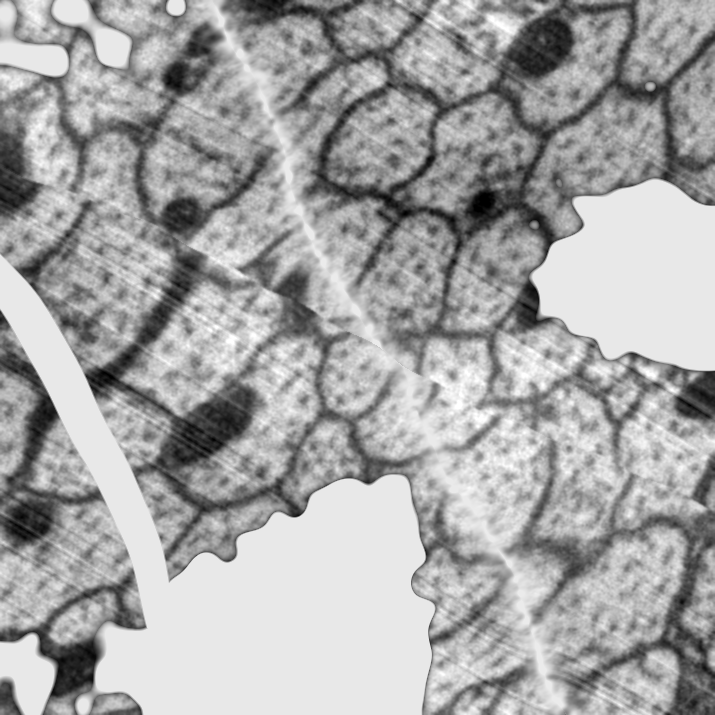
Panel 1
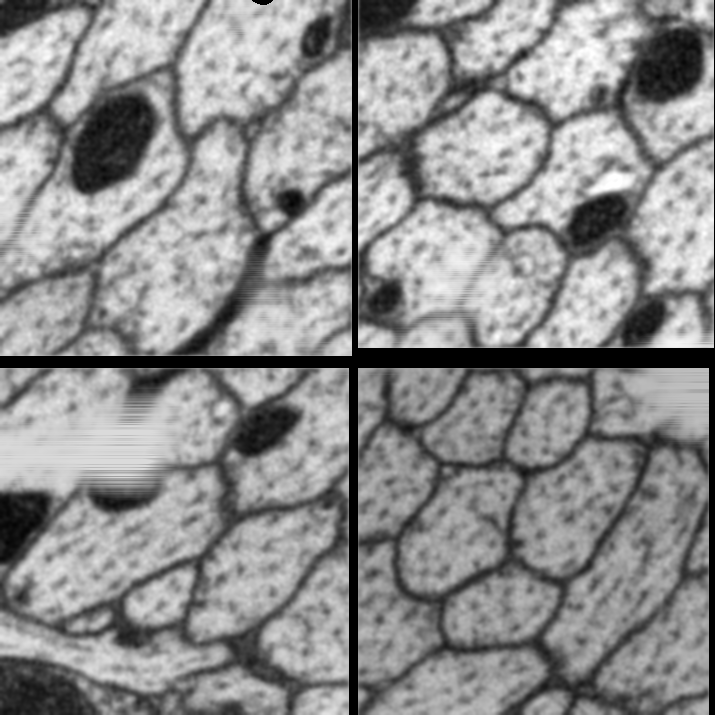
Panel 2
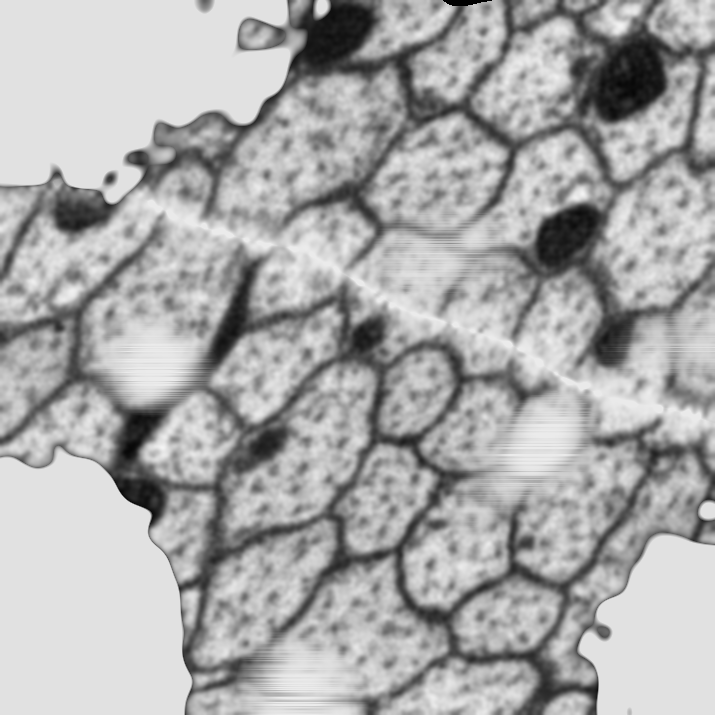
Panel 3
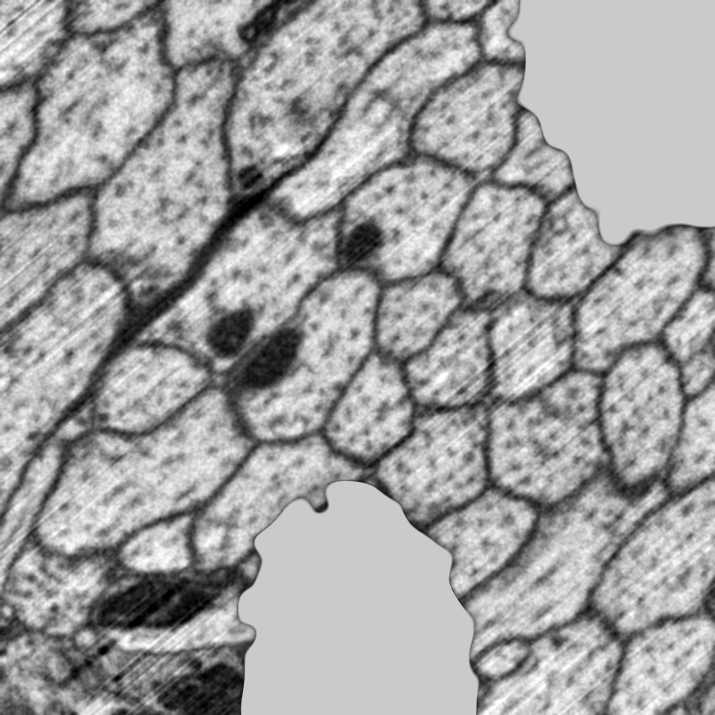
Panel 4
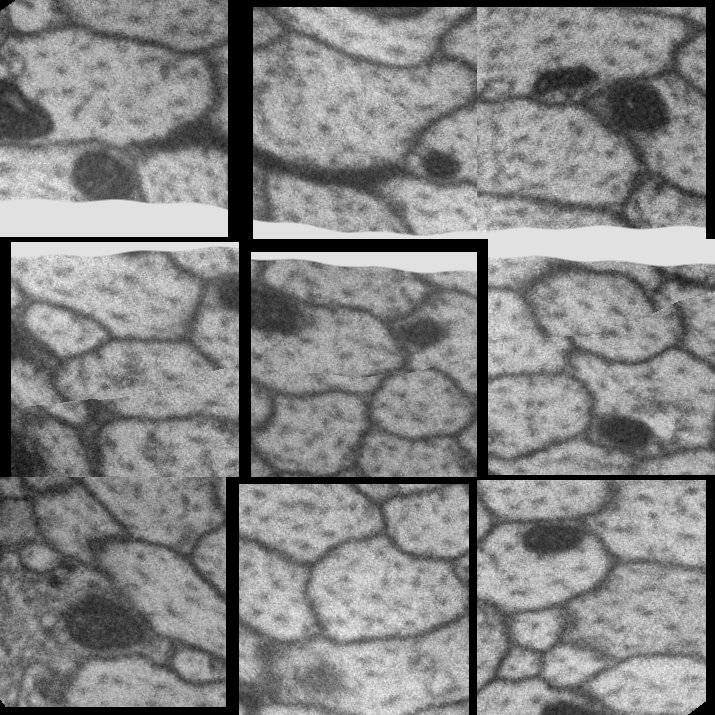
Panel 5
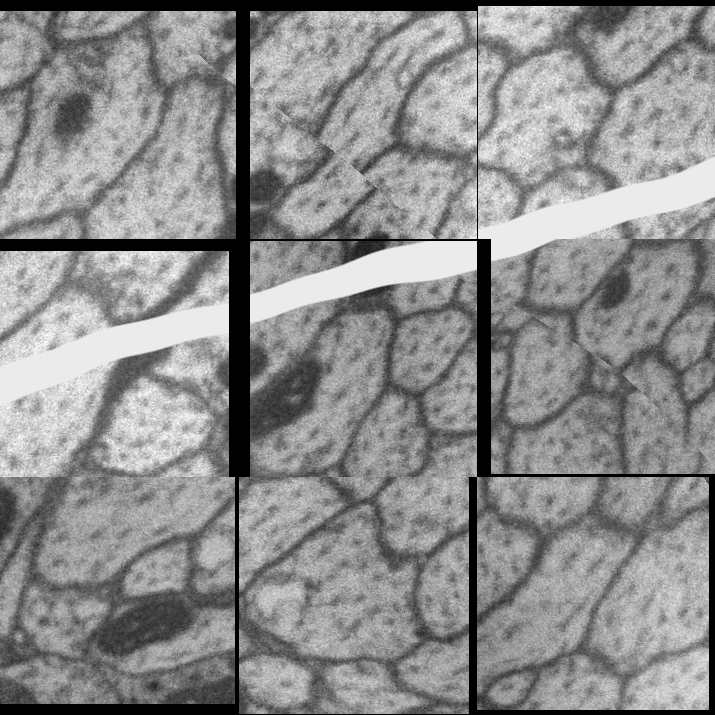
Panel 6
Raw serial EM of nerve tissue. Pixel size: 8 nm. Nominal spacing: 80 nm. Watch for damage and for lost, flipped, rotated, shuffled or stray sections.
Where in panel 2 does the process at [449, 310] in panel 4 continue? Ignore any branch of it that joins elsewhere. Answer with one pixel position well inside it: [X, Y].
[423, 380]

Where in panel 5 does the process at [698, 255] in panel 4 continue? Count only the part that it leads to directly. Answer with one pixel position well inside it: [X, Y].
[516, 567]

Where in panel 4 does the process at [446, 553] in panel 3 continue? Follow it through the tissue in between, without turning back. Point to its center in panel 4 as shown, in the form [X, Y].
[443, 465]

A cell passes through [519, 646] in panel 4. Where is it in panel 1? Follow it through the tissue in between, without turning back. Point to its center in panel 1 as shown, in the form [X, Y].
[473, 705]

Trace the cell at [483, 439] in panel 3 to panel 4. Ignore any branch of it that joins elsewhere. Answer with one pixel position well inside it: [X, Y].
[455, 373]

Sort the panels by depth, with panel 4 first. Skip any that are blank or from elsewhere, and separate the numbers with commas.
4, 6, 1, 5, 2, 3

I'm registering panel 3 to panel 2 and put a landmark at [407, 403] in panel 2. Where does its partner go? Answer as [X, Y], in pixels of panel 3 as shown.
[408, 408]

